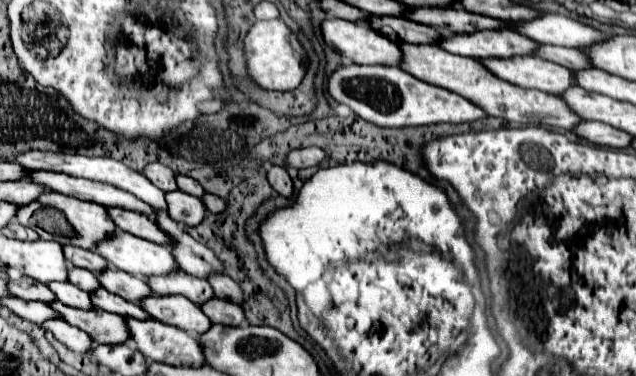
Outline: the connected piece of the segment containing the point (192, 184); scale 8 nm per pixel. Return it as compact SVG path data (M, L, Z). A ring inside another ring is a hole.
M177 175L175 181L177 181L179 191L183 191L183 193L189 193L189 195L195 195L195 197L203 197L203 193L205 193L203 187L195 179L191 179L187 175Z

